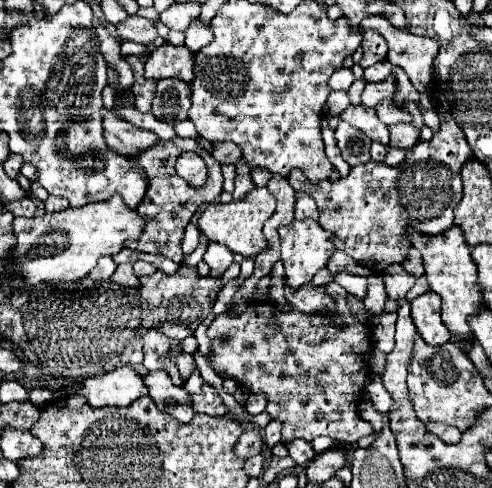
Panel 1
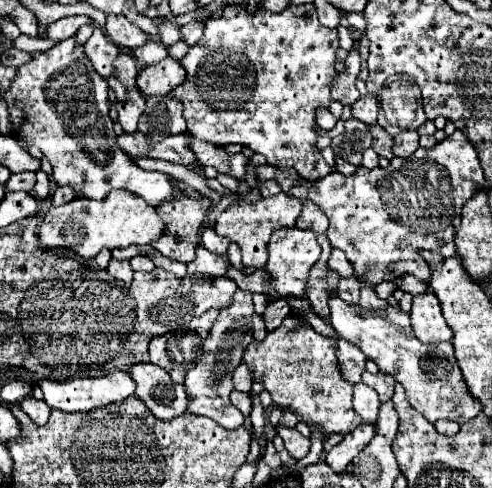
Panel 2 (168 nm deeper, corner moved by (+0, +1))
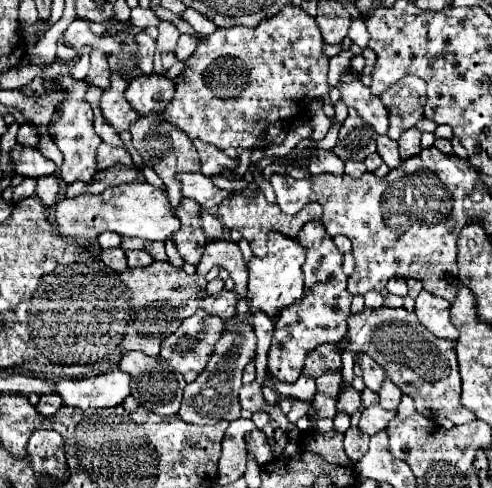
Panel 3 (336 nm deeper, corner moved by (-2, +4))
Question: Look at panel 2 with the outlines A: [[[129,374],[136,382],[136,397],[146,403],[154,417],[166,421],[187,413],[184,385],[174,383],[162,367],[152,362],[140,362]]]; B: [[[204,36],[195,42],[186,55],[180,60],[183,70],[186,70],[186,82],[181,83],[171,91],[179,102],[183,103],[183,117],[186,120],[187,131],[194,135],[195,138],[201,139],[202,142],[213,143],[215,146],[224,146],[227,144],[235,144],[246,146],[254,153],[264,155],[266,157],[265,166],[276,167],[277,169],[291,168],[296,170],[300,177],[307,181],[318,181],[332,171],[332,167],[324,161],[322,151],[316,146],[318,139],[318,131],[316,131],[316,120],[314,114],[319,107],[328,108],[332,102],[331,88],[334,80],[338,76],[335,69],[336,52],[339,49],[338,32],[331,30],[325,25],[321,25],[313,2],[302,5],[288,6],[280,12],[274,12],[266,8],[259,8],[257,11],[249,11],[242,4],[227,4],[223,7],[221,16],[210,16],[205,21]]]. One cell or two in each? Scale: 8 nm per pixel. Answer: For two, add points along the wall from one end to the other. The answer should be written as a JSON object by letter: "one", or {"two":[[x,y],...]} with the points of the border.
{"A":"one","B":"one"}

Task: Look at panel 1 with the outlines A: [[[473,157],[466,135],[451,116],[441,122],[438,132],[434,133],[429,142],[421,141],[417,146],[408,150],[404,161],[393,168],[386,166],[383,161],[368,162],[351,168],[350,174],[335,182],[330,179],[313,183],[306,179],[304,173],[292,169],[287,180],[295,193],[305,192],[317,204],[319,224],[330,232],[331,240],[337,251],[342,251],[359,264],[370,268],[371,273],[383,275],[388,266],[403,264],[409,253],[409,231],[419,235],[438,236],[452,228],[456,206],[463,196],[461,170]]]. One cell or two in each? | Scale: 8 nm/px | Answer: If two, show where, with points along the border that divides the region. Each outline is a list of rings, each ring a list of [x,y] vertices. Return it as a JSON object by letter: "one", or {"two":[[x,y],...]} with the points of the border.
{"A":"one"}

